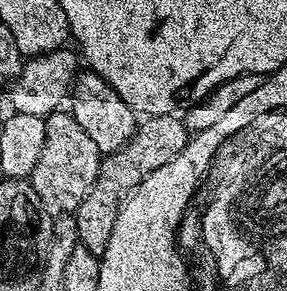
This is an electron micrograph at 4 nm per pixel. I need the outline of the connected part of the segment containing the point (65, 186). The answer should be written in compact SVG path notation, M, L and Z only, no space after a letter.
M54 112L45 119L43 150L39 152L39 160L27 180L35 188L39 200L43 200L43 208L50 216L76 212L102 170L103 155L95 148L91 136L79 128L72 113Z

